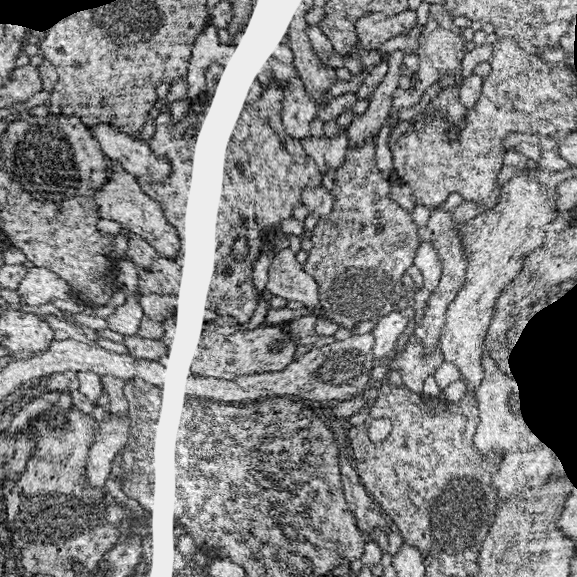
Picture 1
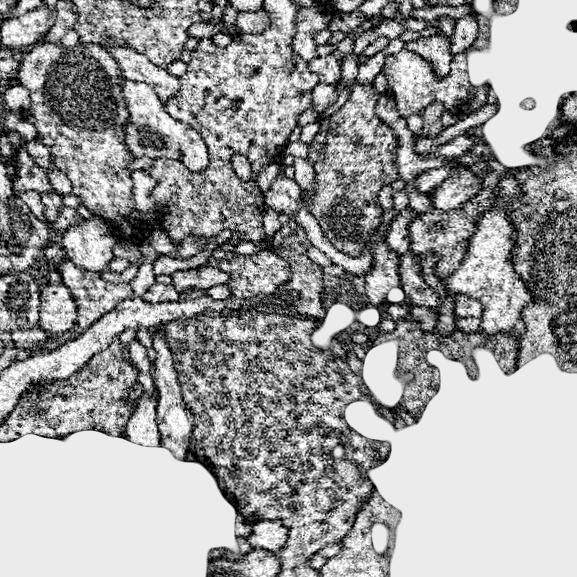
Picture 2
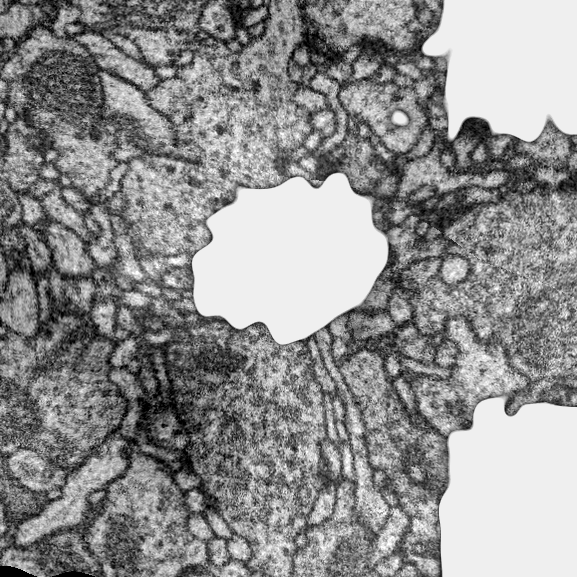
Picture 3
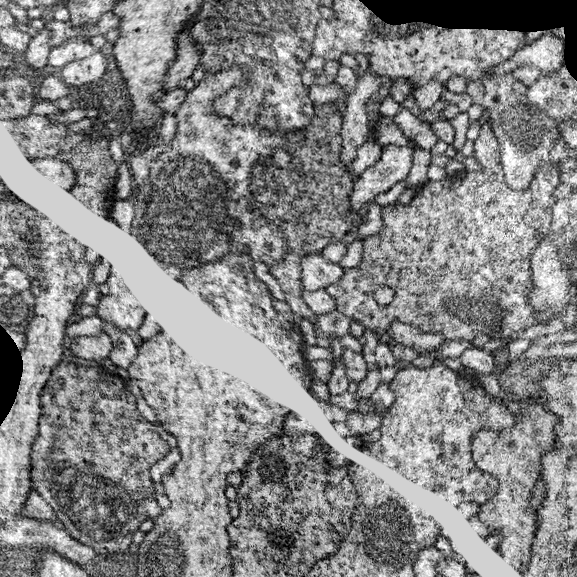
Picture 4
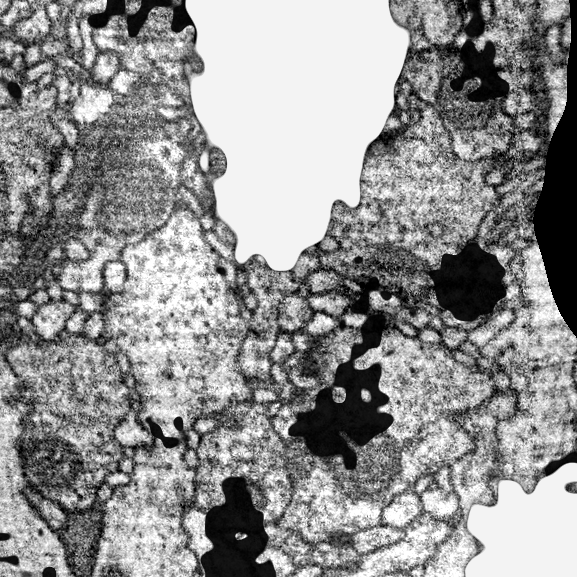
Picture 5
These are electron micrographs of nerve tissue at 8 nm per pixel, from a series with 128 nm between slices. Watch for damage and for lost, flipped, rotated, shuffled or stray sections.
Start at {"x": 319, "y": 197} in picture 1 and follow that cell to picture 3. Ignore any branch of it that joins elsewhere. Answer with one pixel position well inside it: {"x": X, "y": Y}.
{"x": 325, "y": 124}

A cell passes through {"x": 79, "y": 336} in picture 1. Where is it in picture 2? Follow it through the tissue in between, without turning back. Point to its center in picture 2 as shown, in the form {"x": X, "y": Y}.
{"x": 95, "y": 298}

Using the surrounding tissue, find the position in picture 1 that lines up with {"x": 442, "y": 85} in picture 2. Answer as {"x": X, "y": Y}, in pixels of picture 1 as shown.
{"x": 450, "y": 161}

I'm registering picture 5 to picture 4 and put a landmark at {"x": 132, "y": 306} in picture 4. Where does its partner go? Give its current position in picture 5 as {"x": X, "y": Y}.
{"x": 98, "y": 258}

